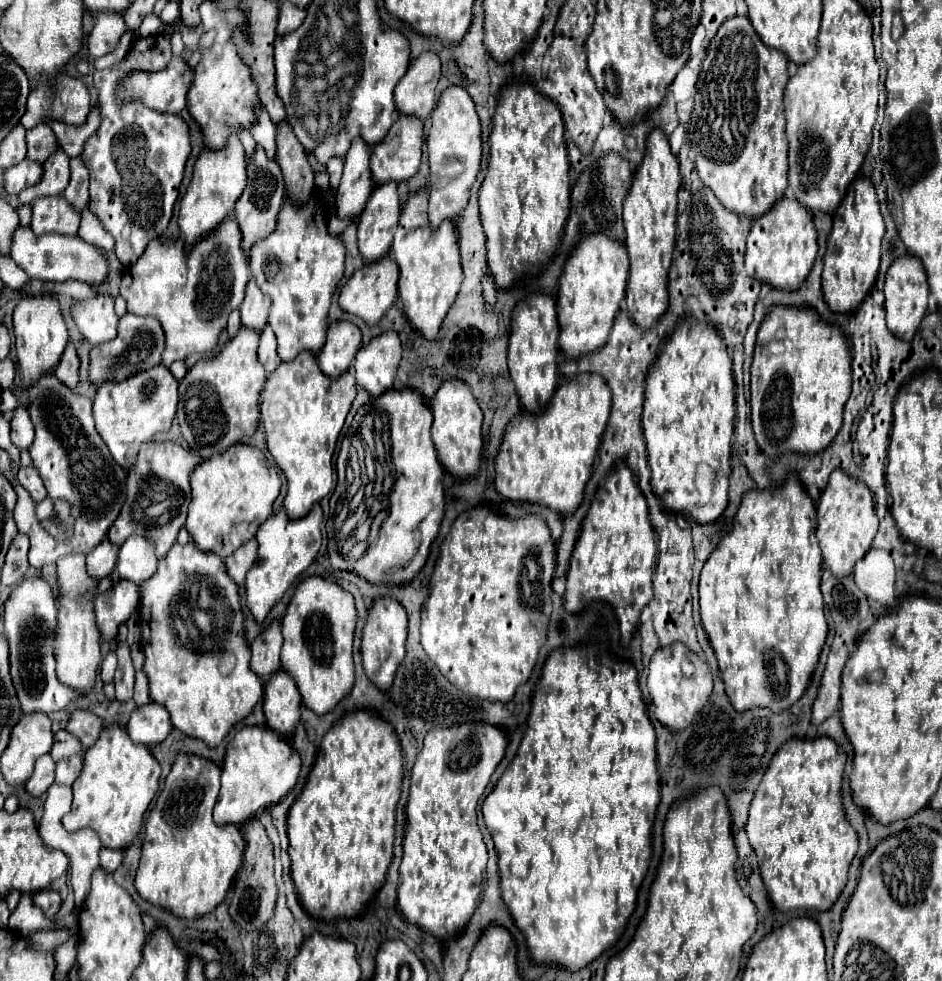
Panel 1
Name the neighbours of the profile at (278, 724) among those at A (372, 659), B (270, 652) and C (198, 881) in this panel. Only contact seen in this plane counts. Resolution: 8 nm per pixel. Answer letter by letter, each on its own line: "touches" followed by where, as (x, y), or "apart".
A: apart
B: touches (271, 674)
C: apart

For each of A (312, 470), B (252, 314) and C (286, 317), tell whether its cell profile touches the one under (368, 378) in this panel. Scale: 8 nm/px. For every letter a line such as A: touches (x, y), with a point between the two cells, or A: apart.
A: touches (354, 377)
B: apart
C: apart

